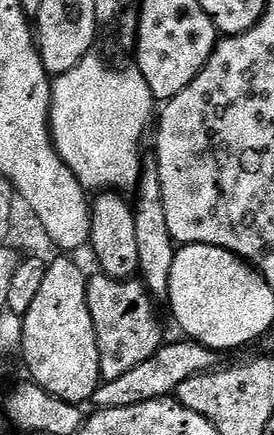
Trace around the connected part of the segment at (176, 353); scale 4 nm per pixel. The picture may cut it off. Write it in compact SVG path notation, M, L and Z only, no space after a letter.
M169 341L161 346L158 352L154 352L150 360L142 360L142 364L130 368L130 372L118 376L118 380L101 381L100 387L94 392L91 405L102 410L113 410L130 408L134 404L146 404L150 400L175 395L178 384L190 380L190 376L206 374L210 370L217 369L217 351L211 350L209 346L203 346L200 342L183 341Z

